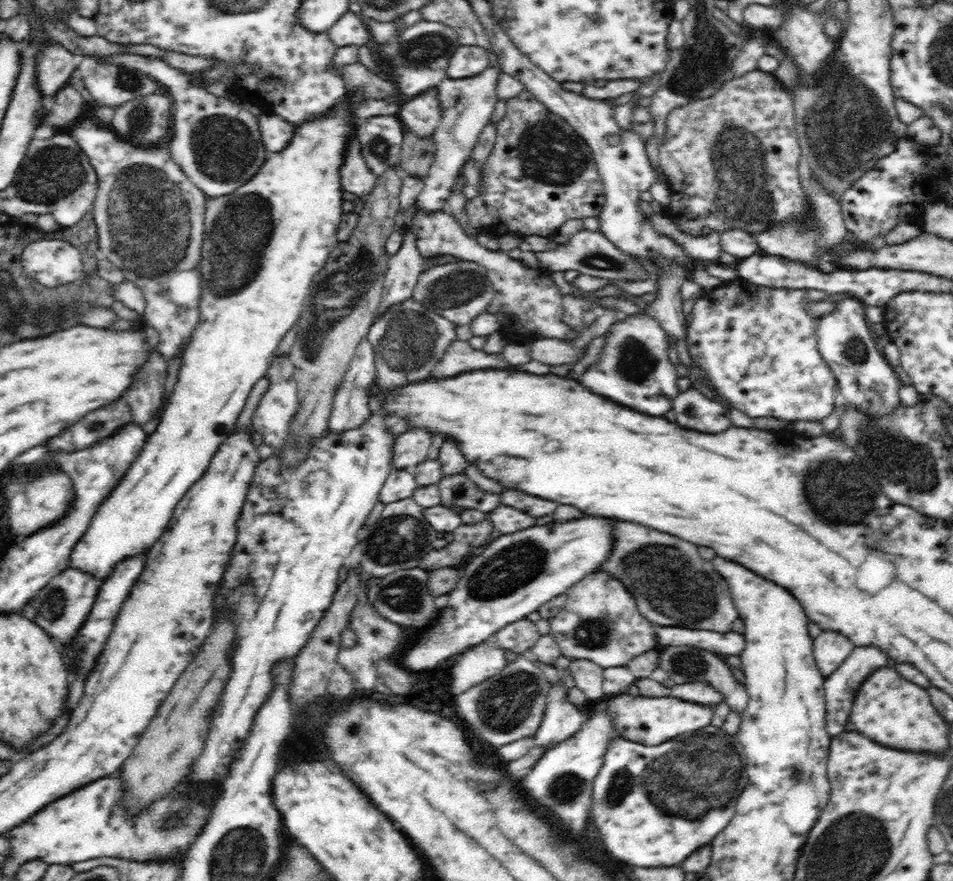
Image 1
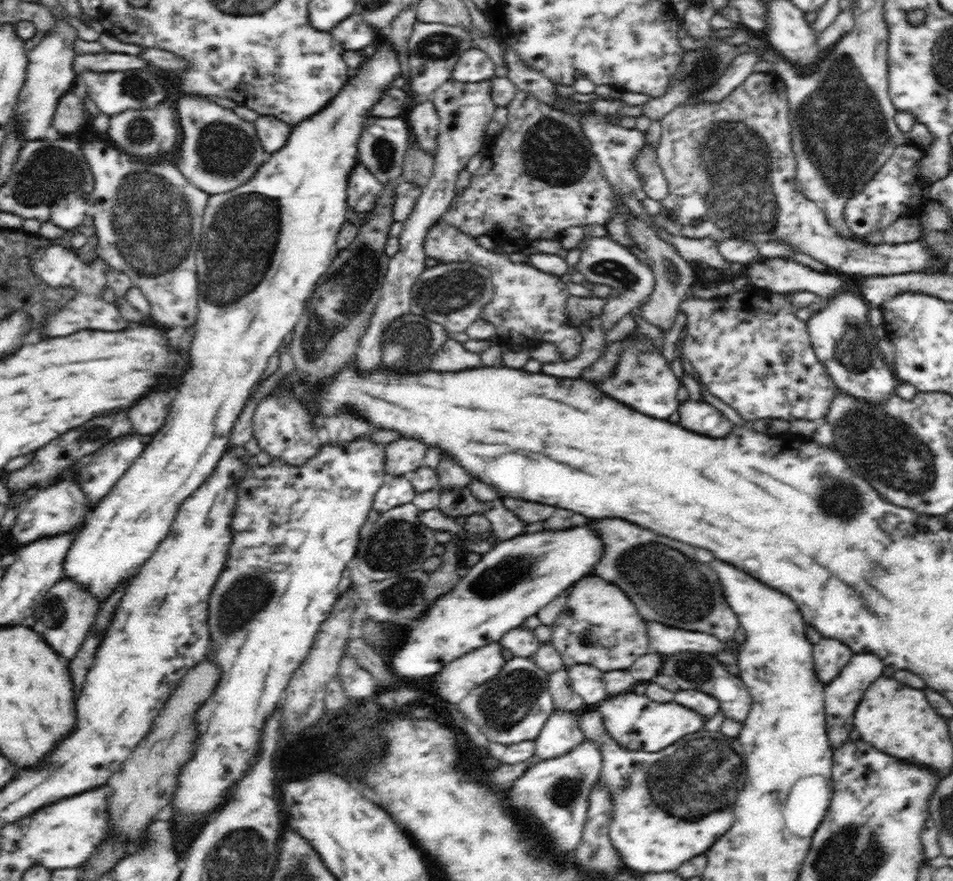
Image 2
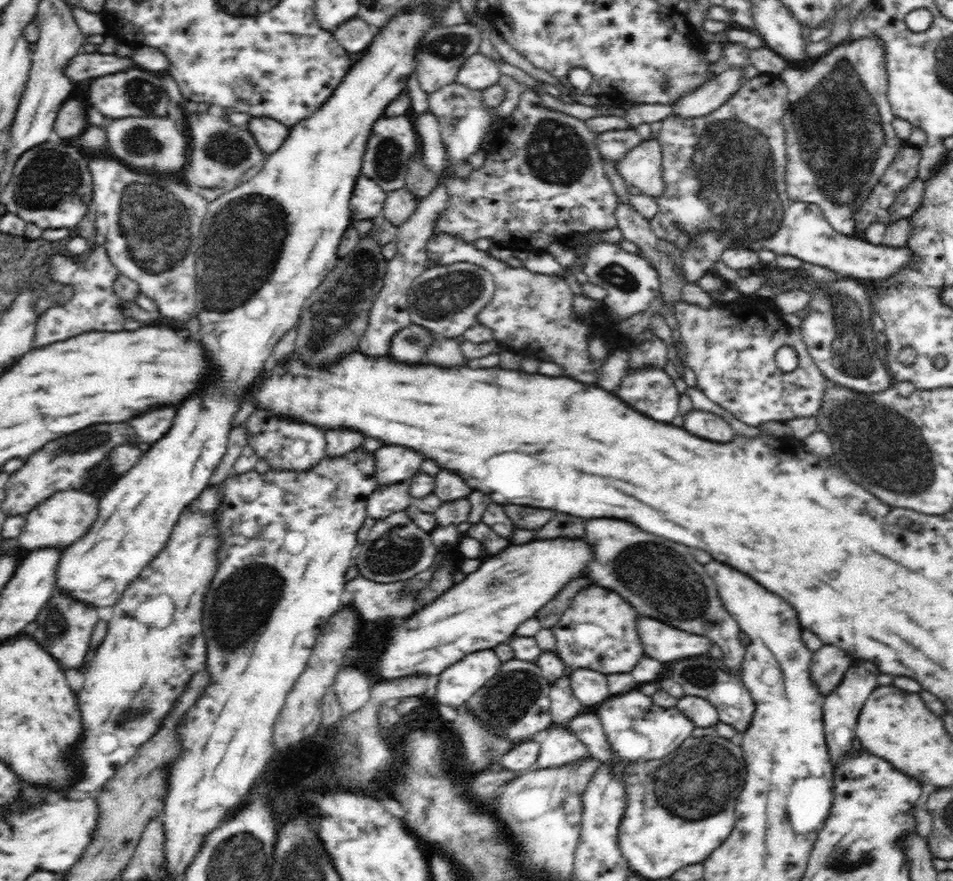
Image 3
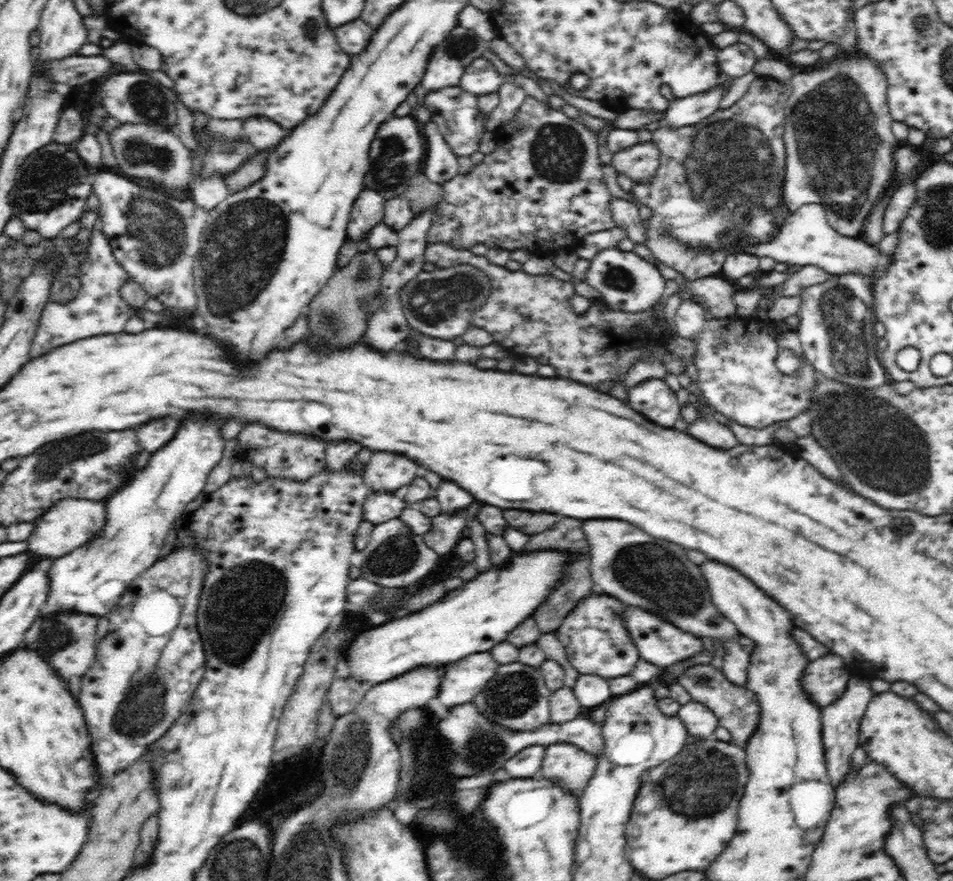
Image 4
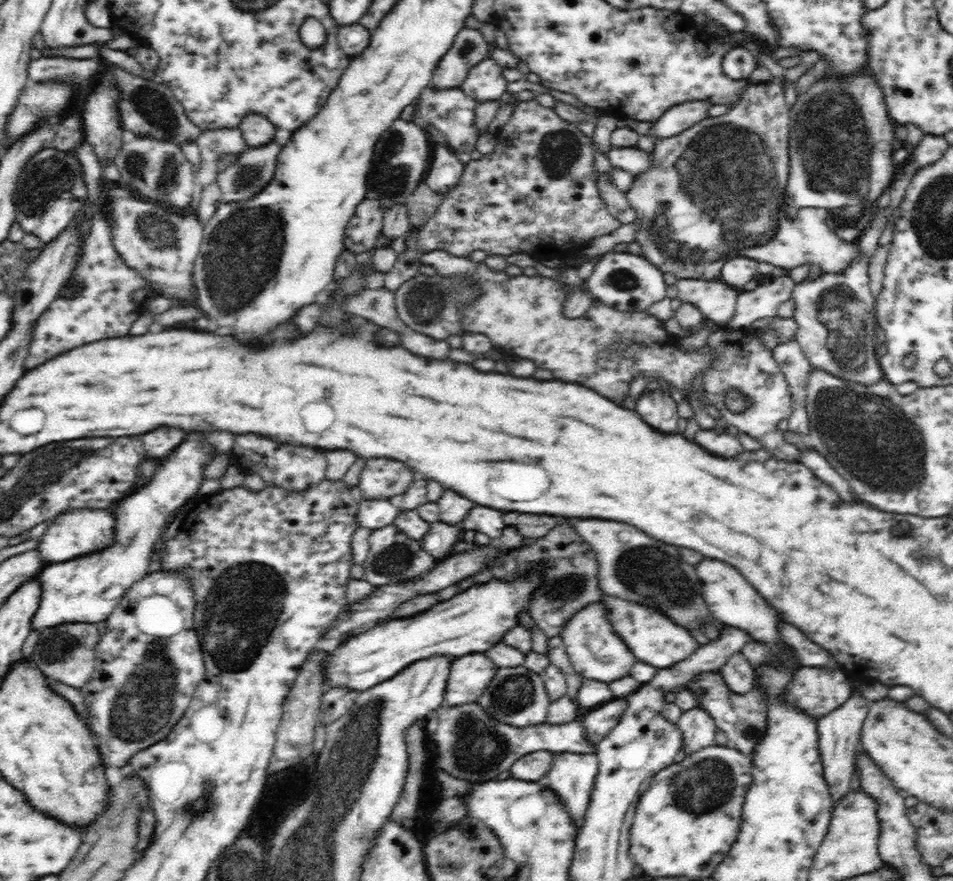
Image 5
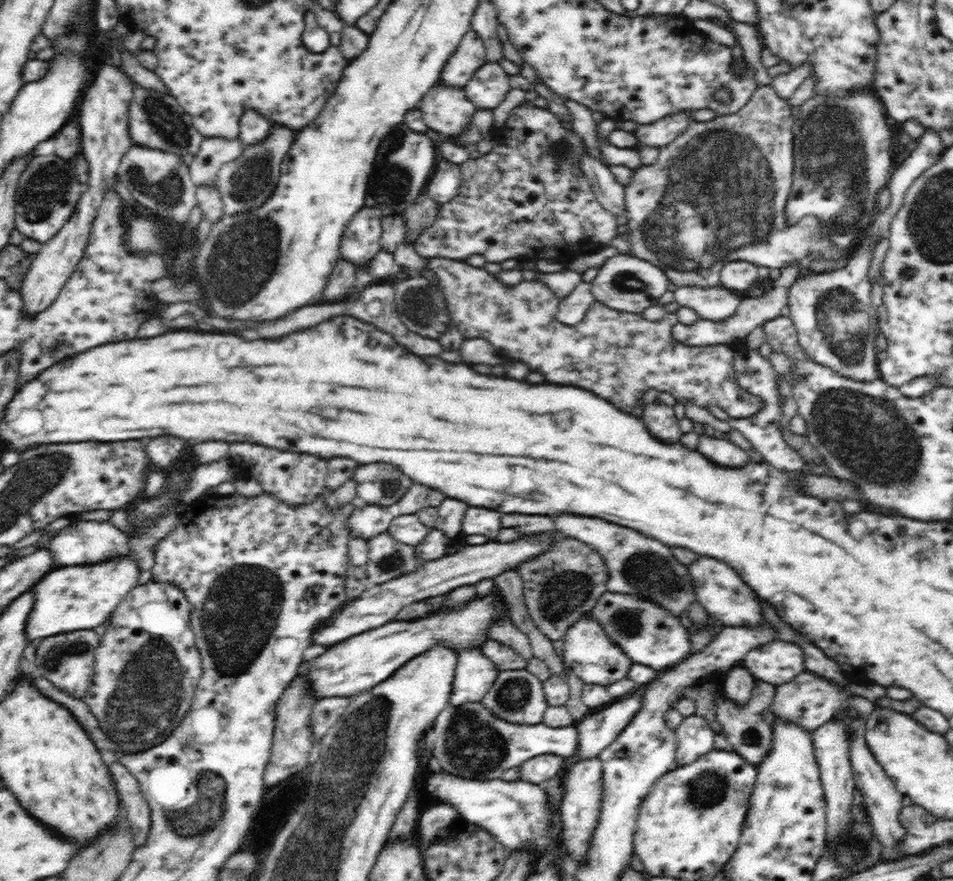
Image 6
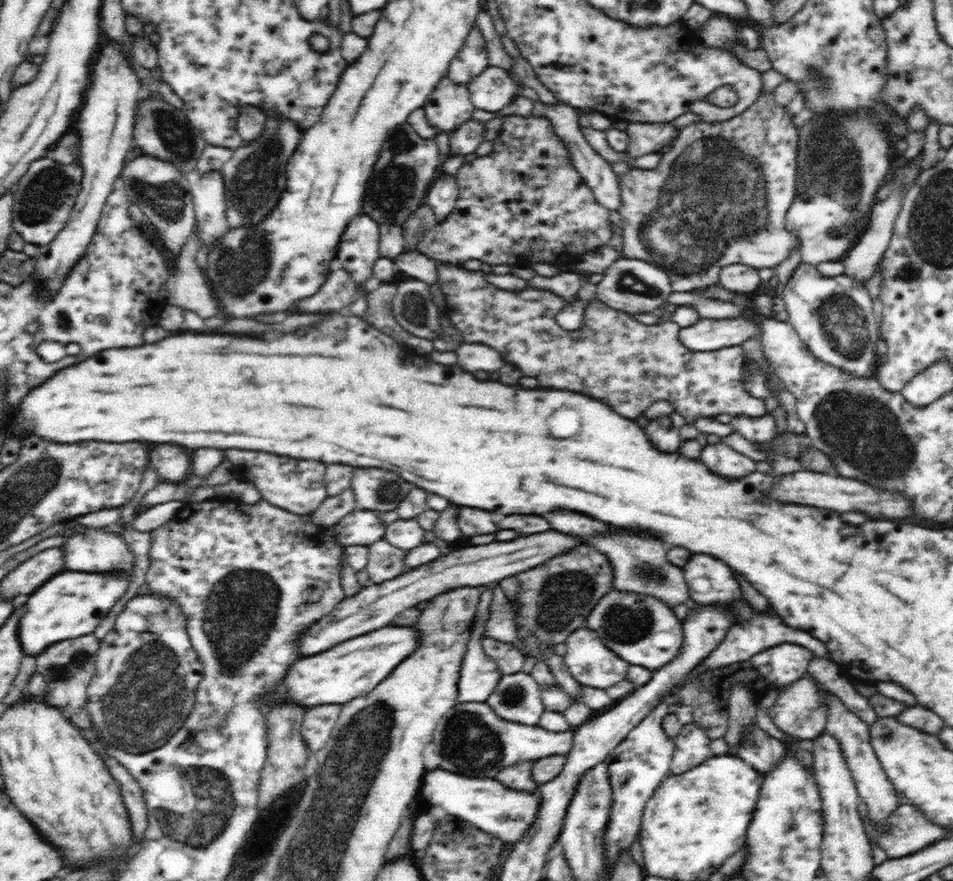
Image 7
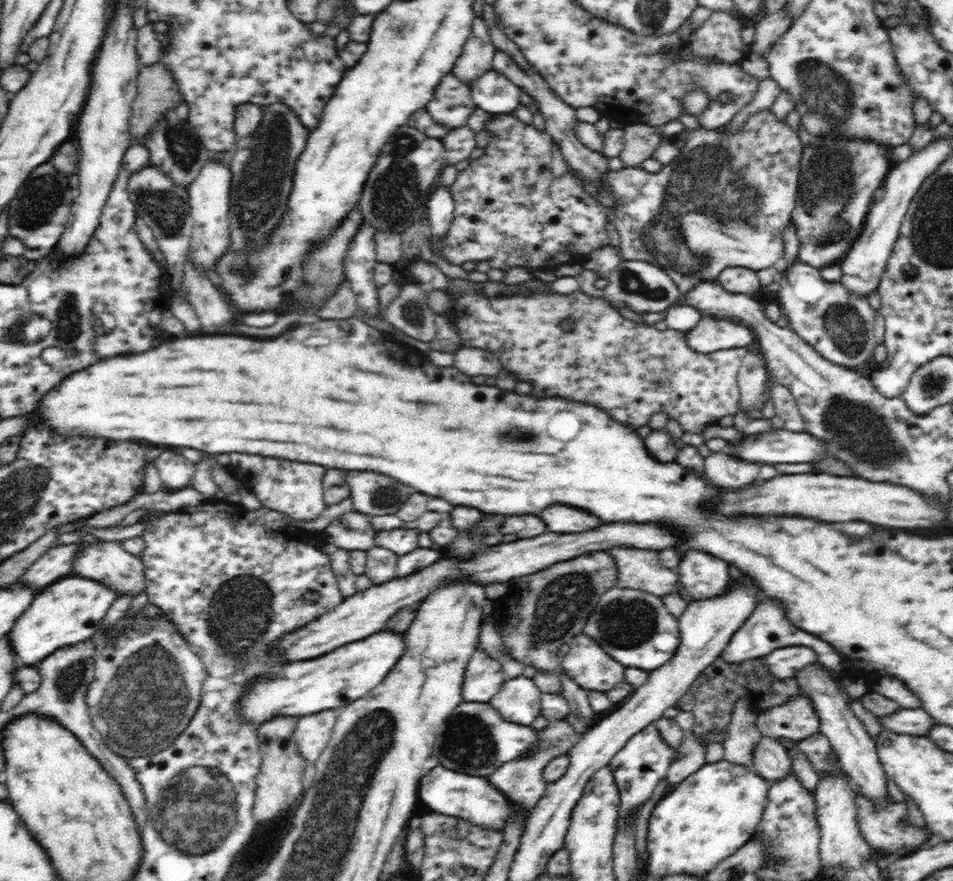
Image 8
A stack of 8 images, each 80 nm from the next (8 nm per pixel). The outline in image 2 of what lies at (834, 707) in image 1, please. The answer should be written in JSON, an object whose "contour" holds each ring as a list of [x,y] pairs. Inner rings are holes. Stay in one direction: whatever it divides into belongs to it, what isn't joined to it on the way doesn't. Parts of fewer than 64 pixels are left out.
{"contour":[[[856,654],[852,662],[846,664],[843,672],[830,685],[824,686],[826,728],[833,750],[841,748],[849,740],[857,707],[864,699],[870,684],[882,676],[882,668],[884,664],[880,662],[880,658],[872,654]]]}

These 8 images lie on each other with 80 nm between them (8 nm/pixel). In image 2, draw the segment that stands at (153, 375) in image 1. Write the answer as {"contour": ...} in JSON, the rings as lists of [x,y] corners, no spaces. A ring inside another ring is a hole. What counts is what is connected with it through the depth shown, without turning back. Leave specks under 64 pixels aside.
{"contour":[[[164,390],[154,392],[140,400],[136,406],[130,408],[128,416],[132,420],[132,426],[142,436],[154,436],[166,422],[172,406],[172,398],[176,396],[176,390]]]}

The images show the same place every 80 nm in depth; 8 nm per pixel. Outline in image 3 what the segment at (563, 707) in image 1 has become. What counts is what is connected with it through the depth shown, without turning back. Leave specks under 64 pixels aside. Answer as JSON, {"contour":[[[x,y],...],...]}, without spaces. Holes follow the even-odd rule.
{"contour":[[[552,722],[538,738],[538,743],[540,752],[534,766],[538,770],[566,766],[578,762],[580,758],[591,756],[580,739],[570,733],[567,723]]]}

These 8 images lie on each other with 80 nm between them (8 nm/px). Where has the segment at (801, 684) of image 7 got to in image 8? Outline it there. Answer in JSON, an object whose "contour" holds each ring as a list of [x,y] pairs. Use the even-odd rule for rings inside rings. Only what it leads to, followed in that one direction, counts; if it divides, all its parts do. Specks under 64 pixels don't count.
{"contour":[[[802,691],[781,706],[758,712],[755,725],[762,737],[774,740],[798,742],[820,733],[816,711]]]}

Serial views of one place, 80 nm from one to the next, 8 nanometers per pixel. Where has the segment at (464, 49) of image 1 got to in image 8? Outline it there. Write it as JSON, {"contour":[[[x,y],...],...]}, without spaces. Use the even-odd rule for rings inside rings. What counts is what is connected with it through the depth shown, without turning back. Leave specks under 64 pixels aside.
{"contour":[[[488,70],[470,83],[477,108],[492,115],[510,115],[520,106],[520,87],[497,70]]]}

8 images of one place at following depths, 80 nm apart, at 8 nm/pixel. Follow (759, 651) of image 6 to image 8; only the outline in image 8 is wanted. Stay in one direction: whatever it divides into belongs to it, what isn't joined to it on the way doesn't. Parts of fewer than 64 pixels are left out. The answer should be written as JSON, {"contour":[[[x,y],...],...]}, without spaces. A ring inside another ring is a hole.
{"contour":[[[788,646],[776,648],[770,654],[760,657],[772,676],[779,680],[794,678],[793,672],[805,666],[818,663],[816,651],[808,646]]]}

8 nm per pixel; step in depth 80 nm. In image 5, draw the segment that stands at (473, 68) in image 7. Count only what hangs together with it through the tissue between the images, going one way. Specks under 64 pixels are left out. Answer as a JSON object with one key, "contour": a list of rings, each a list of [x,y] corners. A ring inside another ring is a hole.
{"contour":[[[462,28],[452,42],[452,48],[442,56],[434,76],[428,86],[434,89],[451,89],[459,87],[468,70],[478,62],[489,58],[489,43],[483,40],[482,34],[476,29]]]}

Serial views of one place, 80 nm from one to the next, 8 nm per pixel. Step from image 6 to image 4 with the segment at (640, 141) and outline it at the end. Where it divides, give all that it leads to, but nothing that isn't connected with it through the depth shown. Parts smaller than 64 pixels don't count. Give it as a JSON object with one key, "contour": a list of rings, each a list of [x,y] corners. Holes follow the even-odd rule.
{"contour":[[[730,84],[728,86],[716,86],[716,88],[704,90],[700,94],[675,99],[665,110],[661,124],[670,128],[682,128],[682,126],[698,124],[718,110],[720,100],[728,92],[729,87]]]}

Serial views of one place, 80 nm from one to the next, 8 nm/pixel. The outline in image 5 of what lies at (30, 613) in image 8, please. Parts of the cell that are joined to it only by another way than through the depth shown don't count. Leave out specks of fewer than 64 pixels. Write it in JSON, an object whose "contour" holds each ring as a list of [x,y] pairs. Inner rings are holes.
{"contour":[[[188,434],[186,440],[160,462],[158,472],[149,484],[141,482],[139,487],[117,502],[114,542],[110,546],[92,554],[76,556],[68,562],[48,563],[38,576],[43,591],[38,610],[31,620],[31,630],[42,631],[74,622],[96,624],[108,620],[128,588],[146,576],[150,556],[161,540],[170,513],[198,495],[198,489],[204,482],[203,468],[210,460],[212,456],[202,436]]]}

